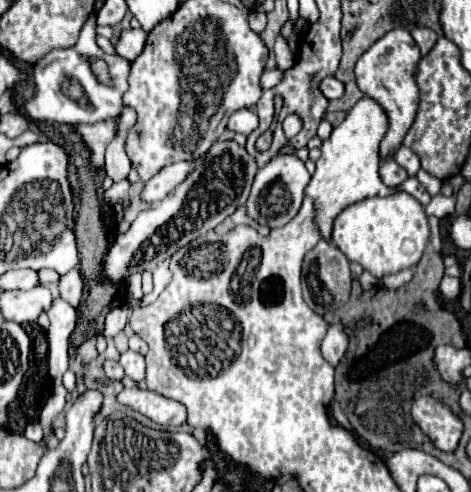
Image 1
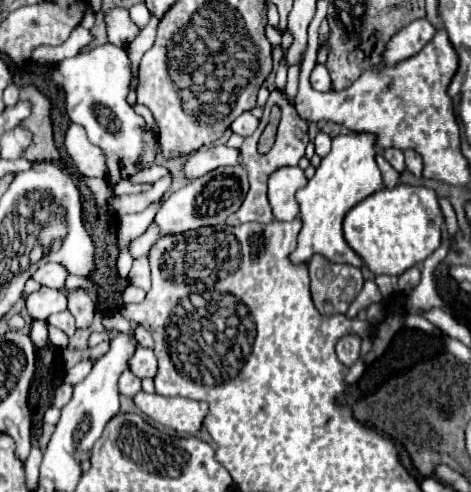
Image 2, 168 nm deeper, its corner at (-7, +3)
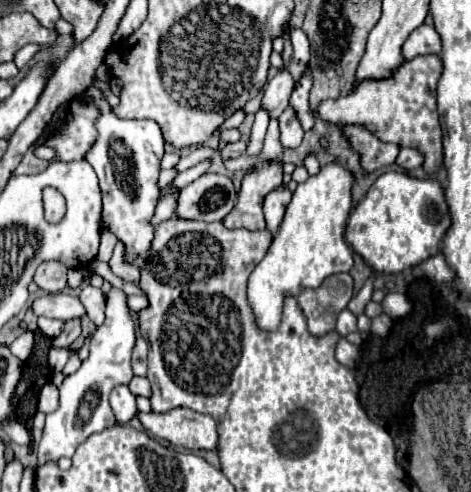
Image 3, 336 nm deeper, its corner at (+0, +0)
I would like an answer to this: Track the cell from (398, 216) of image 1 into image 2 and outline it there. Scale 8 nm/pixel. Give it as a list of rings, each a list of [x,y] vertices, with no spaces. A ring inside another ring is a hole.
[[[398,185],[394,189],[380,189],[354,205],[344,217],[344,239],[374,275],[402,275],[438,249],[442,223],[444,217],[432,189]]]

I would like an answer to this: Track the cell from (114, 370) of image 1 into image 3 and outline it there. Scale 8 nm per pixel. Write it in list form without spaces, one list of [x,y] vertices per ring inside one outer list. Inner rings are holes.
[[[117,386],[111,392],[109,404],[113,408],[113,414],[119,424],[127,424],[137,416],[137,406],[135,406],[135,396],[129,392],[127,386]]]

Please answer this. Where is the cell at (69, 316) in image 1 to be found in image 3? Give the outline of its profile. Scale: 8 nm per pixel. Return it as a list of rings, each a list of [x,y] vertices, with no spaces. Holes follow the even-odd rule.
[[[41,316],[41,318],[39,318],[39,322],[37,322],[37,326],[39,326],[39,330],[41,330],[45,336],[55,338],[55,336],[59,336],[59,334],[61,334],[63,322],[61,322],[61,320],[51,320],[51,318]]]

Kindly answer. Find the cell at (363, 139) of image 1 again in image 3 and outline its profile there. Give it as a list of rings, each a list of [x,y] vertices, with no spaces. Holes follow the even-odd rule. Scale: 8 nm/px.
[[[331,162],[293,192],[293,200],[287,206],[279,232],[275,234],[265,258],[249,276],[247,302],[259,330],[277,330],[285,296],[299,296],[305,288],[319,288],[325,278],[351,270],[353,256],[344,234],[351,210],[351,188],[353,174]]]

